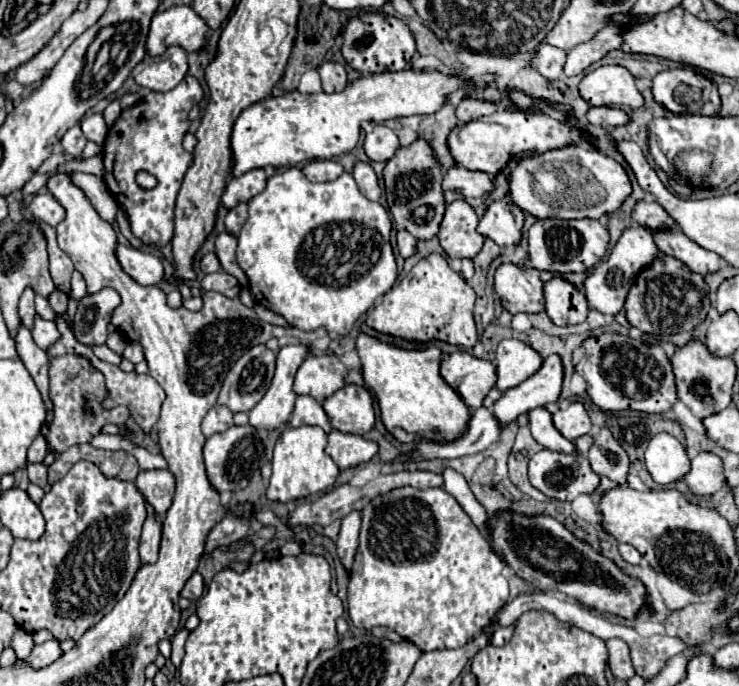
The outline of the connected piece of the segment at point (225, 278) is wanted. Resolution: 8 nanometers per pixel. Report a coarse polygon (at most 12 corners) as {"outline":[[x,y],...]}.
{"outline":[[224,271],[202,279],[204,291],[218,291],[226,297],[240,295],[236,277]]}

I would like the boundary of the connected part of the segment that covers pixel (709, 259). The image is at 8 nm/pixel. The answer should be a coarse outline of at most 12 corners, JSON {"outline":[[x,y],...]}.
{"outline":[[656,229],[654,243],[694,273],[720,269],[720,257],[700,249],[680,229]]}

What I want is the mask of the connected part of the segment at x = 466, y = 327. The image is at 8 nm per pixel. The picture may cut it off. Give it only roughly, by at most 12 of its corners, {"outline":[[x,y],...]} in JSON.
{"outline":[[442,255],[420,259],[366,323],[472,349],[476,293]]}

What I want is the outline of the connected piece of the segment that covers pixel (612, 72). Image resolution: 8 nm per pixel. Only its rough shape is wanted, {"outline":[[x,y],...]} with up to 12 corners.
{"outline":[[620,65],[584,75],[580,95],[592,107],[642,107],[634,77]]}

